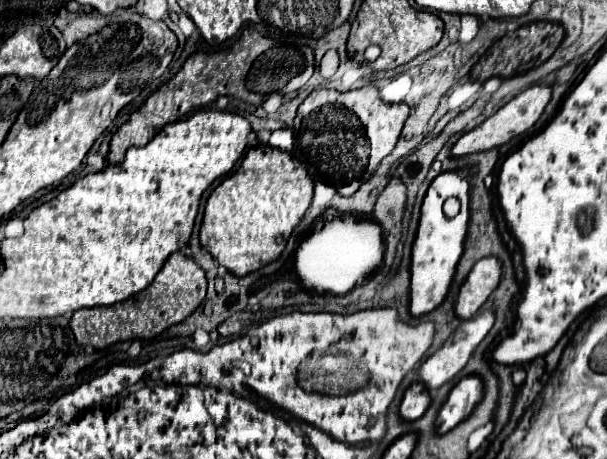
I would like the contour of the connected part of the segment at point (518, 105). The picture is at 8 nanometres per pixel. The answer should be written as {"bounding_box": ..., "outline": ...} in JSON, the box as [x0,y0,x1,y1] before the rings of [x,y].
{"bounding_box":[450,86,552,158],"outline":[[[530,86],[528,90],[520,92],[520,94],[514,96],[508,104],[504,104],[496,114],[492,114],[486,122],[482,122],[478,128],[474,128],[474,130],[462,134],[462,136],[458,138],[458,142],[452,146],[450,156],[452,156],[452,158],[462,158],[462,156],[468,156],[468,154],[486,152],[486,150],[504,146],[504,144],[510,142],[514,136],[526,132],[528,128],[532,128],[532,126],[536,124],[536,120],[538,120],[540,114],[544,112],[546,104],[550,102],[550,92],[552,92],[550,86]]]}

